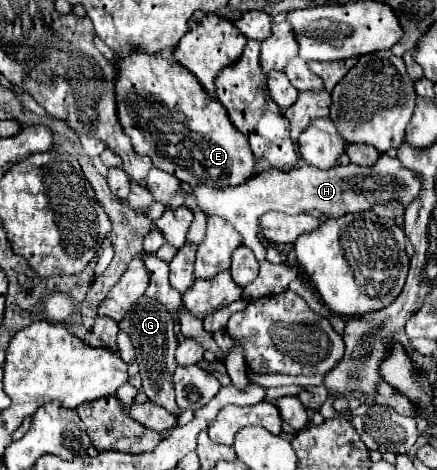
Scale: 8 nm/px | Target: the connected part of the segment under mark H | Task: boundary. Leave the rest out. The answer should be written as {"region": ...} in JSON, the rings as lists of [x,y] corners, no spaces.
{"region":[[[381,155],[371,167],[359,167],[359,165],[337,165],[331,169],[317,169],[313,165],[303,163],[301,167],[293,167],[289,173],[269,169],[259,173],[259,177],[249,179],[243,185],[227,187],[227,189],[213,189],[207,185],[197,185],[193,189],[201,209],[207,215],[221,215],[227,219],[243,237],[243,245],[247,245],[255,257],[259,259],[259,277],[243,287],[243,297],[261,297],[261,295],[275,295],[279,291],[285,291],[287,285],[295,279],[295,269],[287,269],[285,265],[269,265],[265,263],[265,245],[259,239],[259,217],[267,211],[281,211],[289,215],[307,213],[313,217],[327,217],[337,219],[347,213],[359,213],[369,211],[375,205],[387,205],[393,201],[399,201],[403,207],[407,207],[411,201],[419,197],[421,191],[421,177],[413,173],[411,169],[405,169],[399,159],[391,159],[389,155]]]}

